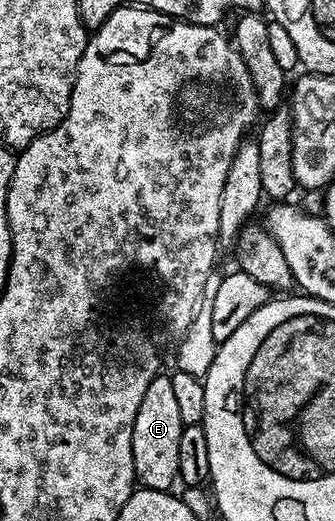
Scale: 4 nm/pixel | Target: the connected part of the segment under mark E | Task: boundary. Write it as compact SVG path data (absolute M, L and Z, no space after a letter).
M167 373L157 374L154 380L150 380L150 388L142 395L142 404L138 407L138 416L134 416L134 472L136 481L146 490L167 490L173 489L172 485L177 485L180 473L178 472L178 447L182 441L184 431L184 421L180 415L178 404L174 397L174 384Z

